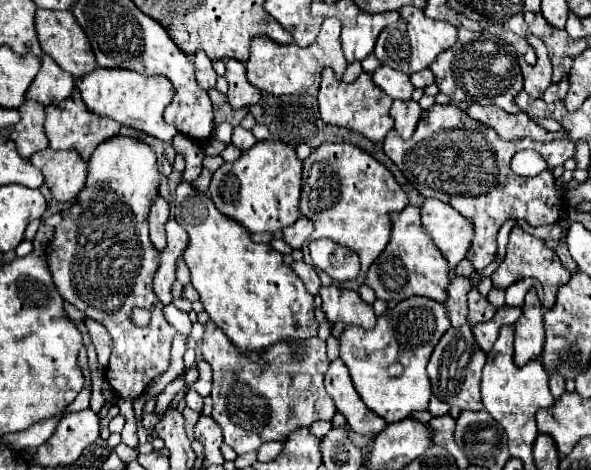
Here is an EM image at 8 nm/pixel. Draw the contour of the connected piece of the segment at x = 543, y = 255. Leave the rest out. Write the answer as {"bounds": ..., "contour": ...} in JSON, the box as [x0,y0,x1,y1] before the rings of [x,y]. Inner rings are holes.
{"bounds":[492,227,570,309],"contour":[[[514,227],[510,231],[510,243],[508,243],[508,253],[506,253],[506,259],[504,263],[492,273],[492,283],[494,287],[500,287],[500,289],[506,289],[508,285],[524,279],[524,277],[532,277],[532,279],[538,279],[542,289],[544,289],[544,307],[546,309],[552,309],[554,303],[556,303],[556,291],[560,285],[568,283],[570,279],[570,271],[558,261],[556,253],[538,237],[526,233],[524,229],[520,227]]]}

